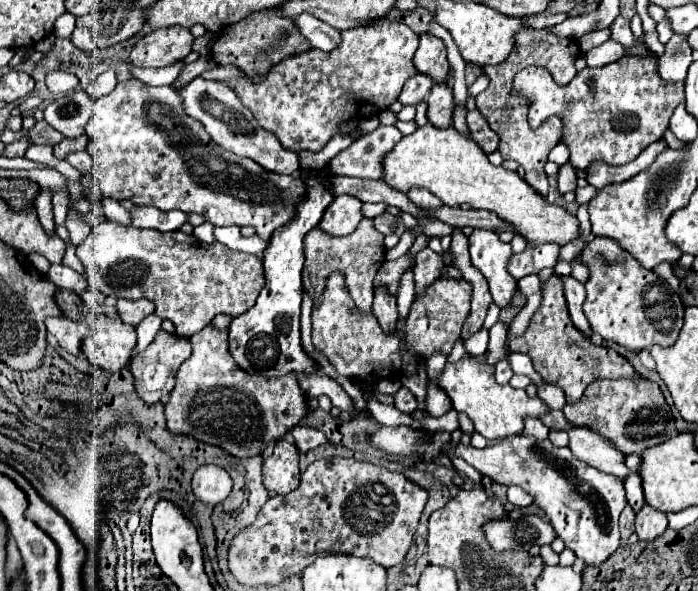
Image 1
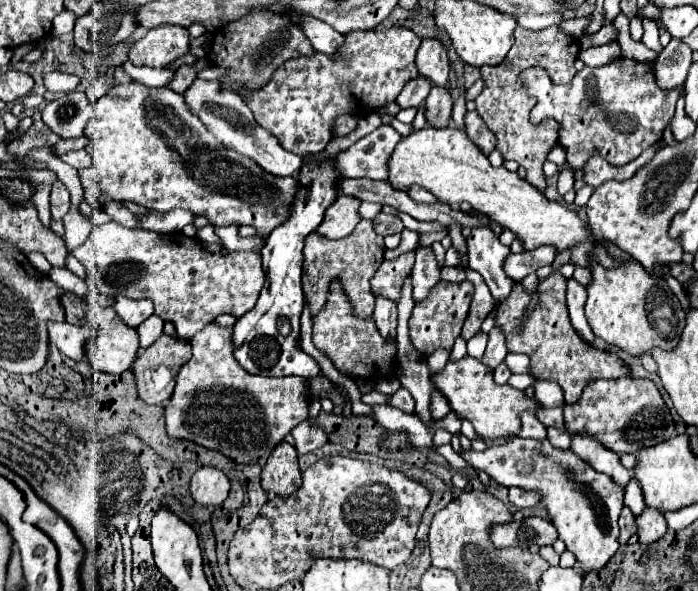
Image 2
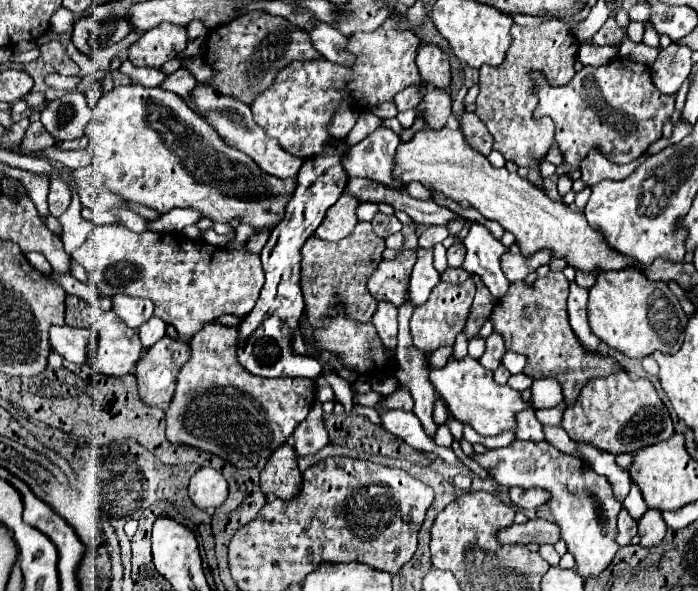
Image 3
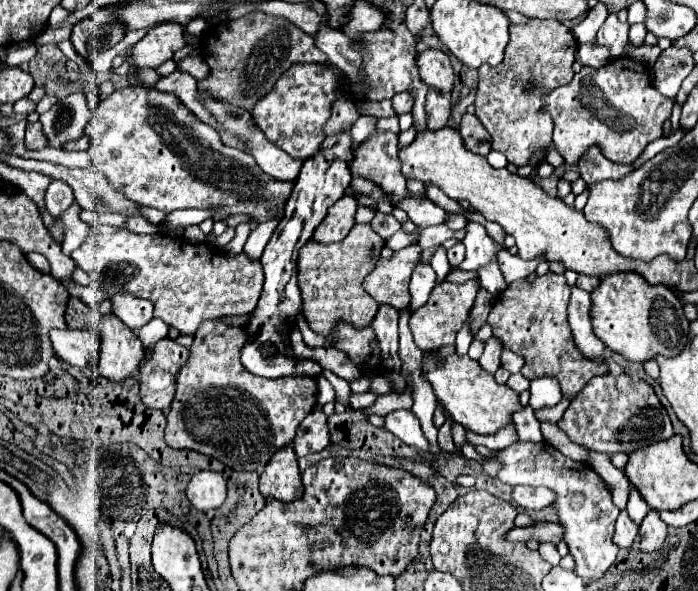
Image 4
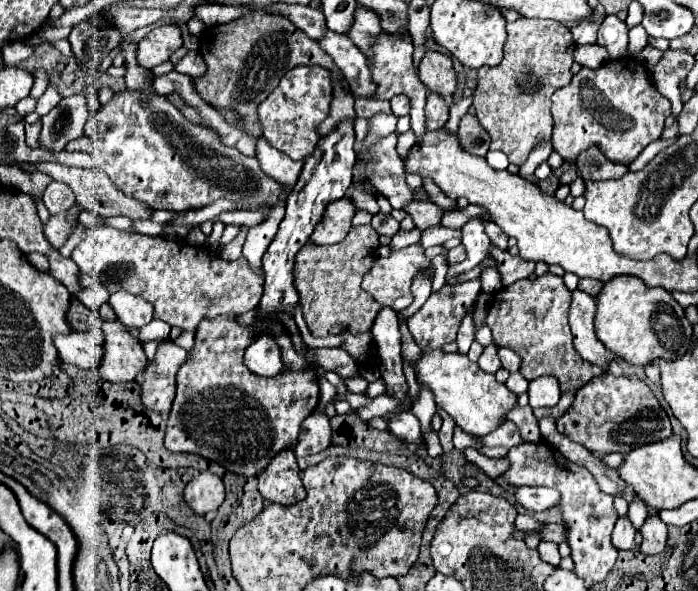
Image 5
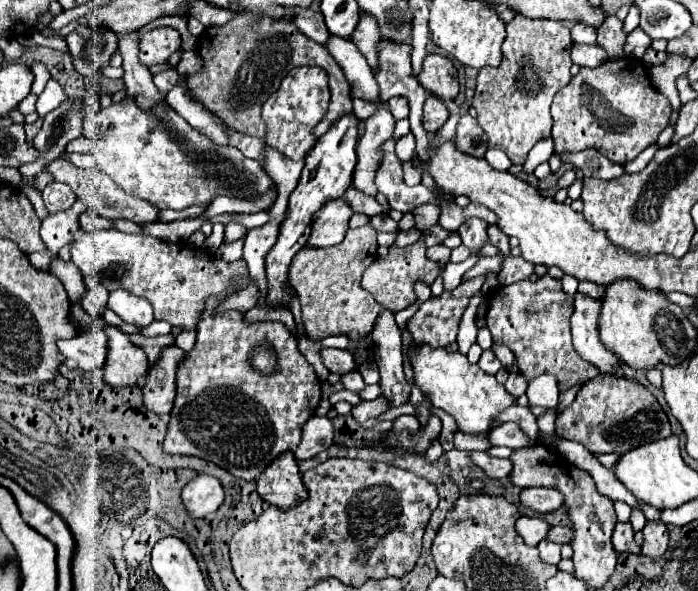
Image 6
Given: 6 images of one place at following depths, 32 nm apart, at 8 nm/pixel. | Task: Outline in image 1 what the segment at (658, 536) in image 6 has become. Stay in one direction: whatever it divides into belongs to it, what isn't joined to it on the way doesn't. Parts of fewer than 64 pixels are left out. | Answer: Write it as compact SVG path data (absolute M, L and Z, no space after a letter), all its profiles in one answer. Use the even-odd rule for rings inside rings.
M644 504L636 512L636 534L640 540L654 540L666 528L668 528L668 518L664 512L658 512L648 504Z

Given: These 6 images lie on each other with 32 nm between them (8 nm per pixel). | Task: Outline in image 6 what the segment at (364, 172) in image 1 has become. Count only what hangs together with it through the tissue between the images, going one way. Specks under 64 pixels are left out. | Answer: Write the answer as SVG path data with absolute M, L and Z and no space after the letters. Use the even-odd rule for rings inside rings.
M390 138L388 142L380 146L382 160L376 170L376 188L390 200L390 208L400 210L400 212L410 212L414 206L424 204L424 202L438 204L438 198L452 200L452 194L448 192L432 194L428 188L418 188L418 190L408 188L402 178L402 162L398 160L394 146L396 146L394 138Z

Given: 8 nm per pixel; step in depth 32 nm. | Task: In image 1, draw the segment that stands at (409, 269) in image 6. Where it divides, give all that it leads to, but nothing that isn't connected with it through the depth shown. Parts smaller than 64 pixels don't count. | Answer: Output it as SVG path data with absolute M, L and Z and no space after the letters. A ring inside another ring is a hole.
M402 256L402 258L394 260L394 262L384 262L382 268L380 268L380 272L376 274L374 286L376 286L376 284L386 284L388 290L390 290L392 294L396 294L396 290L398 290L398 280L400 280L402 272L404 272L408 266L410 266L410 258L408 258L408 256Z

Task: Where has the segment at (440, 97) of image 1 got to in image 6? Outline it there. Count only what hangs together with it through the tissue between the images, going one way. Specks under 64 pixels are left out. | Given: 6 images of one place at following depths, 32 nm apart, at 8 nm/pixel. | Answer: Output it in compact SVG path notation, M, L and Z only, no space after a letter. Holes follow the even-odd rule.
M430 94L426 104L424 104L424 128L426 128L426 132L438 132L446 120L448 120L446 104L438 96Z

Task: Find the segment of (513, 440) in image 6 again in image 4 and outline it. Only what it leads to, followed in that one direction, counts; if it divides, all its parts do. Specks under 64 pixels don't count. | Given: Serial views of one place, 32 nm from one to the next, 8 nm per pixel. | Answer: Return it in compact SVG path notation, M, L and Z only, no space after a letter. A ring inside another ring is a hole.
M514 426L512 428L502 428L500 432L492 434L492 436L480 436L480 434L472 434L470 430L466 430L466 436L472 444L482 444L490 450L500 450L500 448L508 448L510 444L514 444L518 440Z

